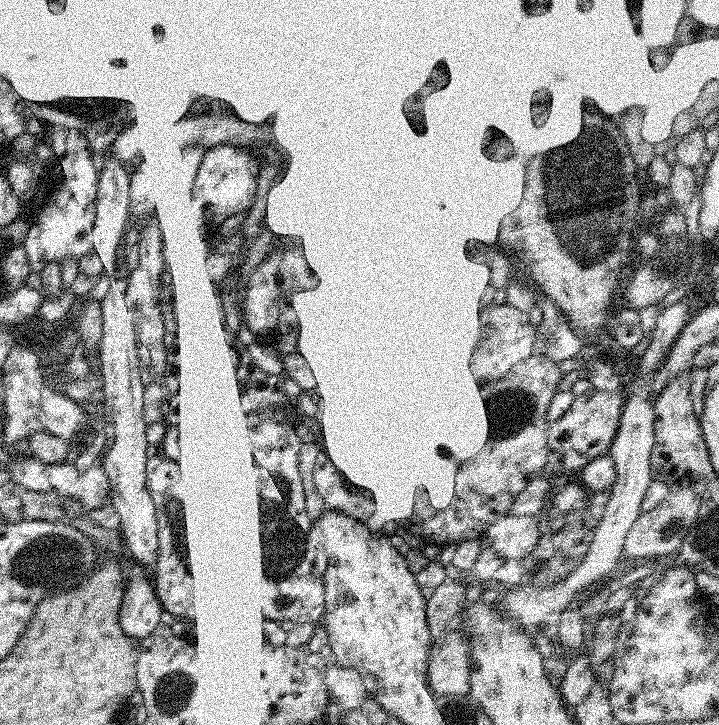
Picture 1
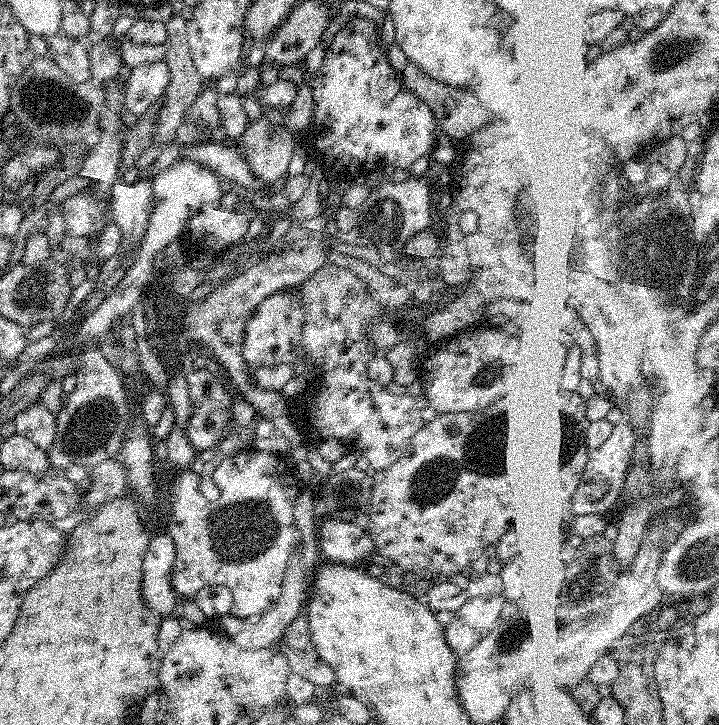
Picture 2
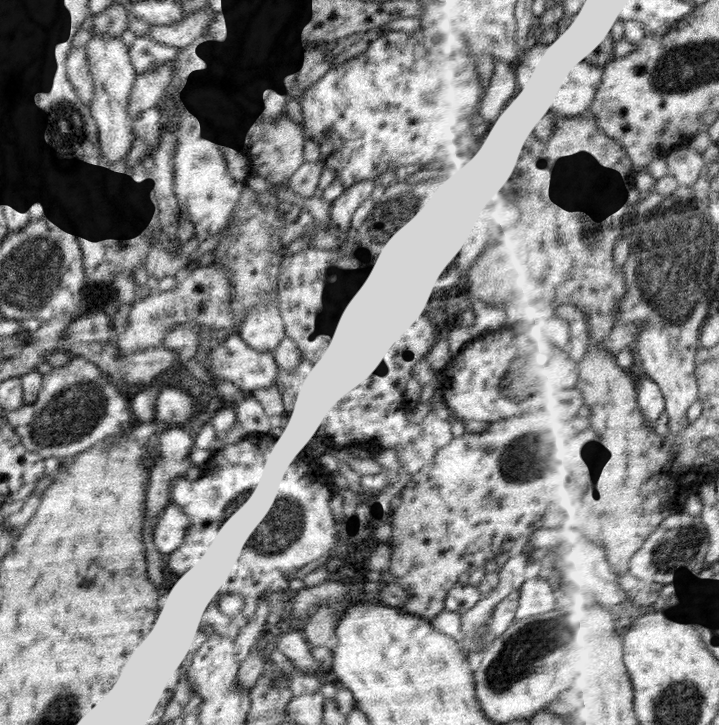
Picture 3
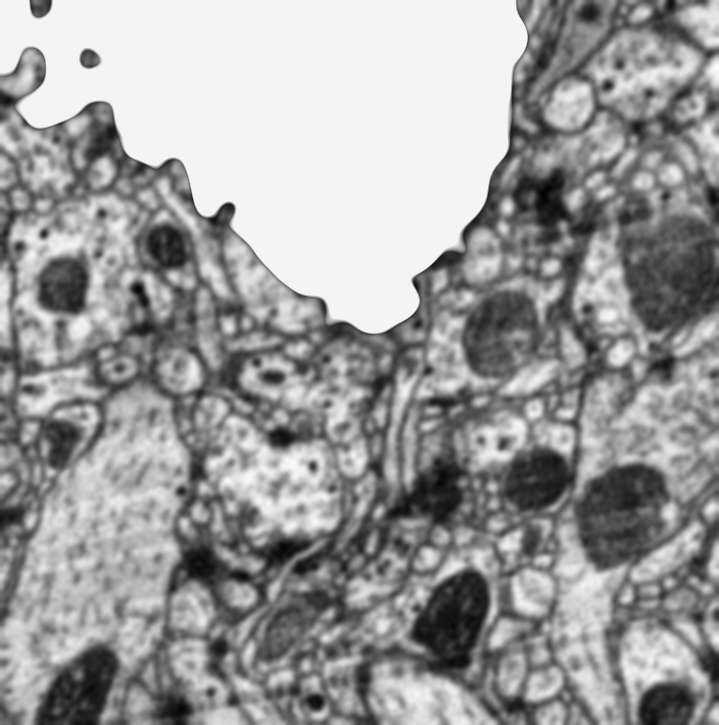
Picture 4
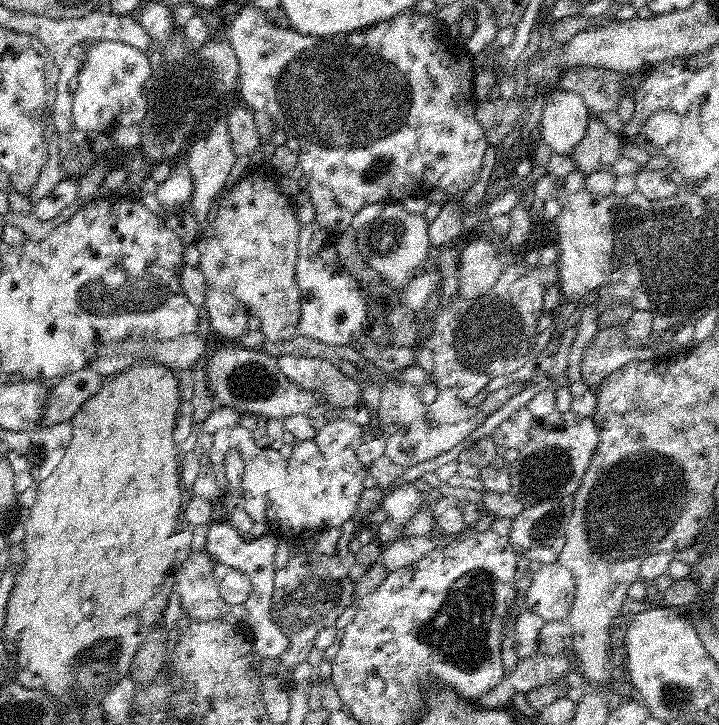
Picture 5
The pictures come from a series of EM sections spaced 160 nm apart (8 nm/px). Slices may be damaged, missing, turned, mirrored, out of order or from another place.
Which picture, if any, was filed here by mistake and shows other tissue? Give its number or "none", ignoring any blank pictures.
none

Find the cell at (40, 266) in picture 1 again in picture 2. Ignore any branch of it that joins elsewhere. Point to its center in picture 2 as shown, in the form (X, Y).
(85, 216)

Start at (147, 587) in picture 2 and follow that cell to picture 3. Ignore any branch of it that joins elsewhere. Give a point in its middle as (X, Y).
(169, 532)

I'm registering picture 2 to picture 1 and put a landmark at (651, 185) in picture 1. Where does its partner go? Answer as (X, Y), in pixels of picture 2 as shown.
(637, 192)

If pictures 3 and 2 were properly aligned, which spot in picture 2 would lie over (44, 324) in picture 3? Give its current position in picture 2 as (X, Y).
(53, 341)

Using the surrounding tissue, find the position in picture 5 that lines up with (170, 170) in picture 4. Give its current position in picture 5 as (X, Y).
(158, 177)

